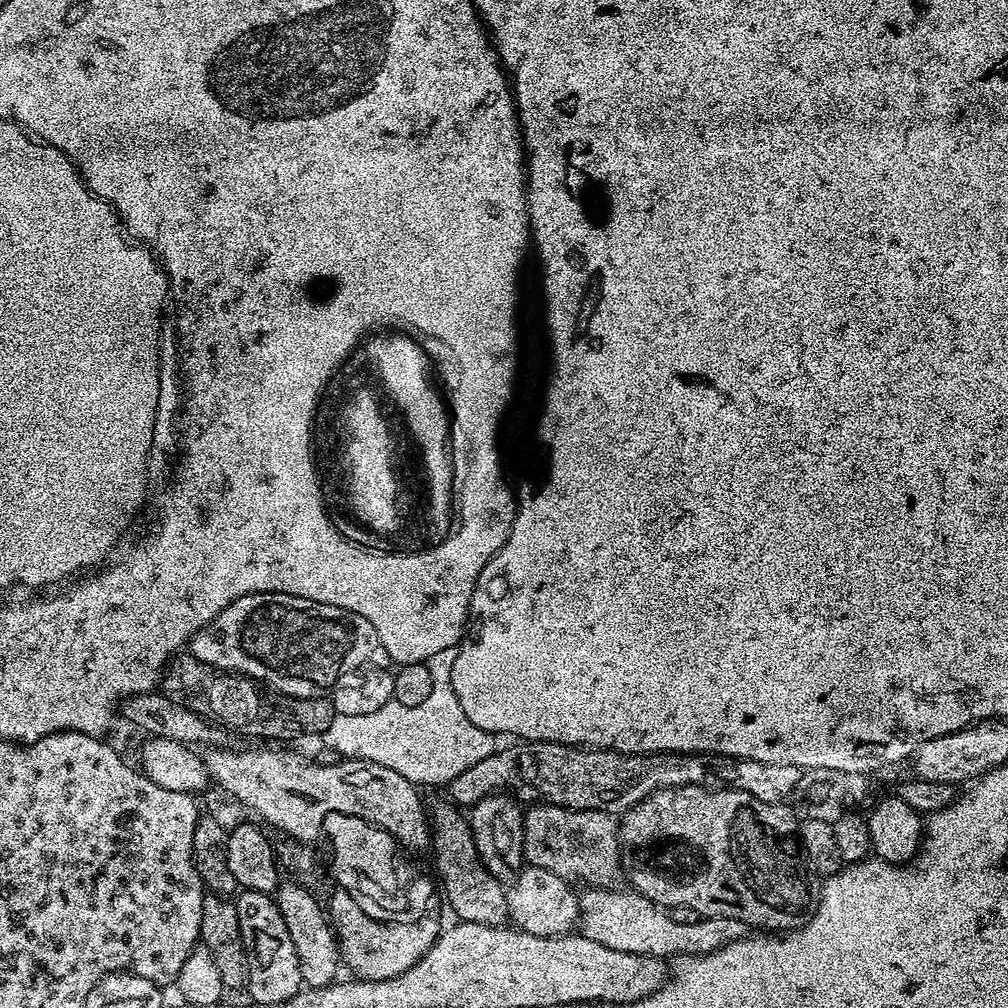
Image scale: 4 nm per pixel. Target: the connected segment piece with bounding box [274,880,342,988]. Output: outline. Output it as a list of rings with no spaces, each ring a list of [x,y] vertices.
[[[281,881],[274,893],[276,908],[282,914],[282,922],[289,931],[290,940],[298,955],[301,981],[311,988],[322,988],[337,979],[338,968],[342,966],[339,941],[328,923],[325,909],[310,894],[309,890],[296,882]]]

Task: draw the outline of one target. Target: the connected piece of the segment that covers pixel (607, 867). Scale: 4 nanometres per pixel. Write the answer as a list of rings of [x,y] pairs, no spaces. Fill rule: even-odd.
[[[543,802],[537,803],[537,805],[532,808],[529,807],[524,814],[523,852],[525,861],[529,865],[546,869],[569,882],[582,880],[589,887],[615,887],[618,884],[617,881],[623,879],[623,864],[620,863],[619,825],[617,819],[611,813],[602,811],[578,811],[576,808],[558,807],[554,804],[545,804]]]

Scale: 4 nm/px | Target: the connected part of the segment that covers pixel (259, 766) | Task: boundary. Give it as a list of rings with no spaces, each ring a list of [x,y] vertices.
[[[224,746],[215,747],[204,756],[207,777],[212,779],[232,797],[259,816],[270,825],[284,833],[302,840],[311,832],[311,825],[323,821],[330,813],[342,813],[345,816],[363,816],[365,819],[376,815],[376,825],[385,828],[397,844],[408,848],[425,848],[430,844],[430,816],[420,801],[421,789],[402,778],[402,774],[387,769],[374,762],[365,760],[333,760],[330,764],[314,762],[304,755],[292,750],[278,750],[276,746],[260,746],[248,750],[226,750]]]

